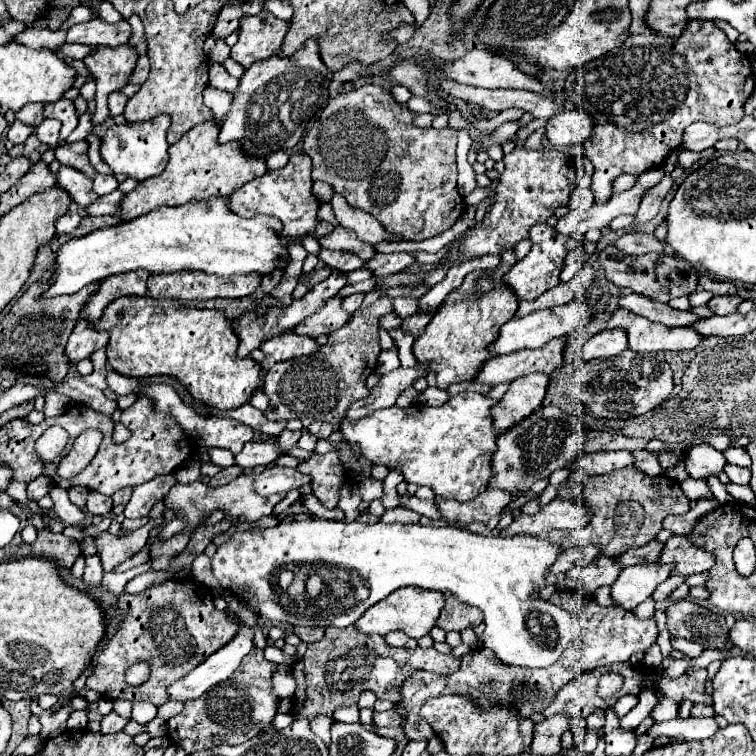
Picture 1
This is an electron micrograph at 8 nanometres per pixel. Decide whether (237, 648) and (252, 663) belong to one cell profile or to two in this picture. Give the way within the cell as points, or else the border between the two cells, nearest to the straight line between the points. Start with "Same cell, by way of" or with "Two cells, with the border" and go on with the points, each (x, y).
Two cells, with the border (185, 703), (189, 700), (200, 698), (206, 691), (230, 678), (231, 674), (241, 665), (243, 658), (254, 647)

